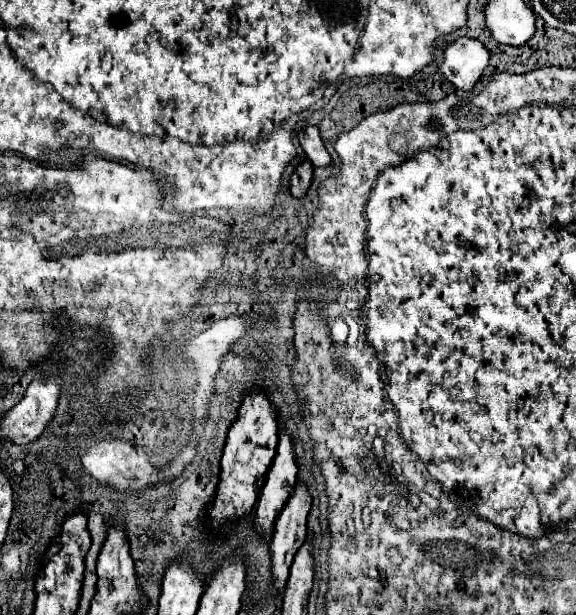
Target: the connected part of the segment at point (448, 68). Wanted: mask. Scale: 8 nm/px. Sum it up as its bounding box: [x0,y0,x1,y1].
[441,38,491,90]

